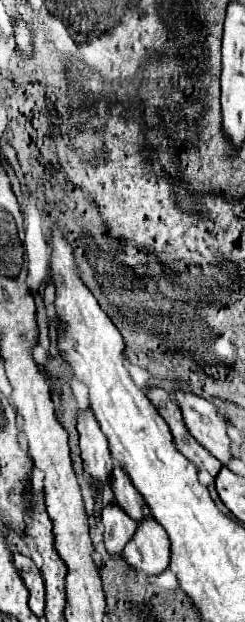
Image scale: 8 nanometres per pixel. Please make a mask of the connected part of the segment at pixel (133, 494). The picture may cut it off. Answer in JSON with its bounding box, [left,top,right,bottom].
[113,466,151,522]

